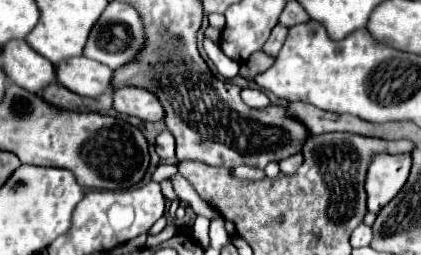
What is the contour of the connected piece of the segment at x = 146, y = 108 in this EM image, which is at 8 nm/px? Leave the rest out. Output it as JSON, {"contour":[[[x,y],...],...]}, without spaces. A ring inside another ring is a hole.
{"contour":[[[121,87],[113,93],[113,109],[123,115],[133,115],[143,121],[163,119],[163,109],[157,97],[139,87]]]}

